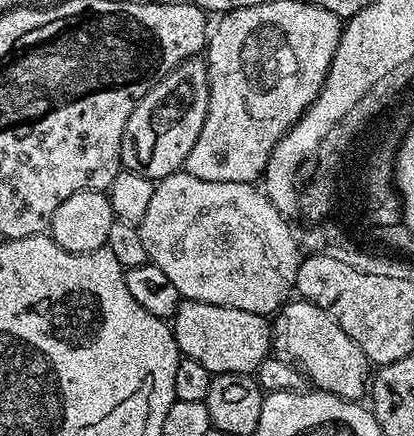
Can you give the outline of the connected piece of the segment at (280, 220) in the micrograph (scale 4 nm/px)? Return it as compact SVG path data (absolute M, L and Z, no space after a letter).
M186 172L172 173L155 182L156 190L150 198L150 207L146 215L139 223L142 244L146 249L148 261L151 264L162 267L163 273L171 279L174 287L178 287L181 298L190 301L201 301L202 303L214 303L218 307L234 307L238 311L250 311L251 313L262 313L272 315L279 310L293 296L296 287L296 276L298 267L302 260L302 254L298 244L297 234L292 234L292 229L287 225L285 214L279 213L270 203L270 199L255 184L252 183L210 183L206 179L198 179Z

